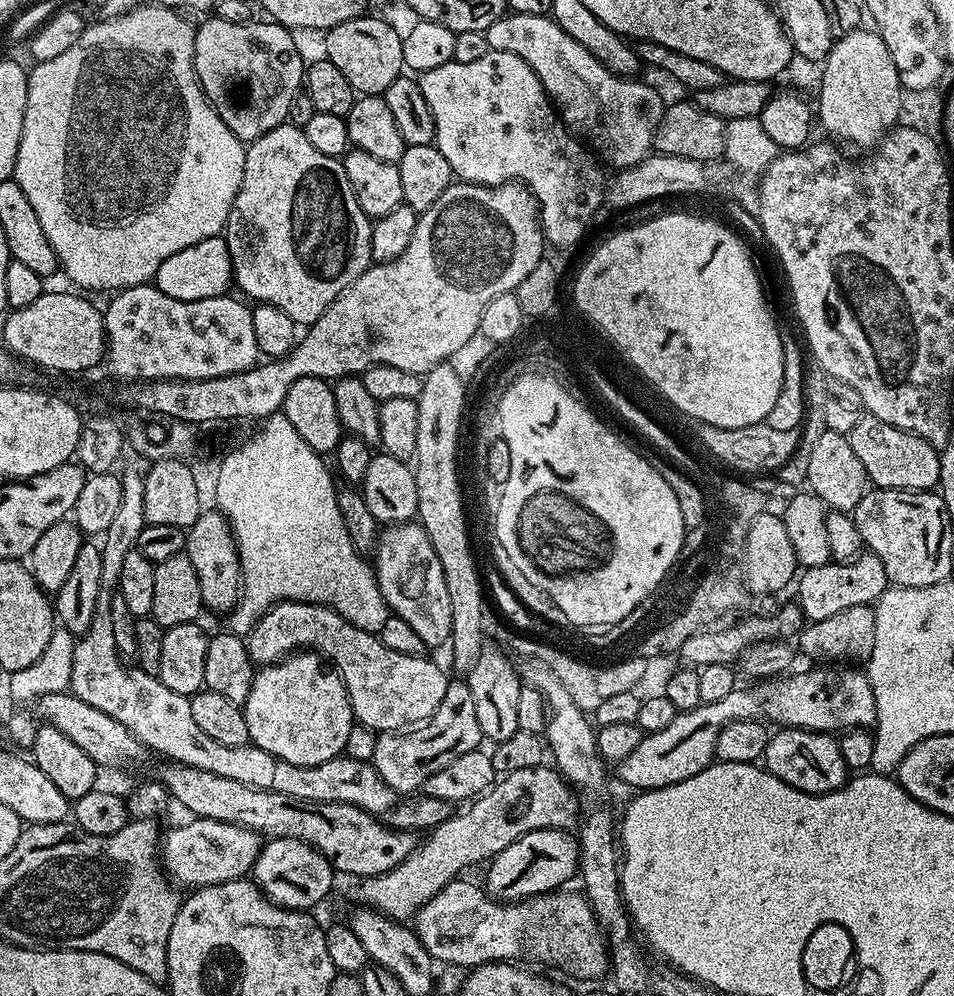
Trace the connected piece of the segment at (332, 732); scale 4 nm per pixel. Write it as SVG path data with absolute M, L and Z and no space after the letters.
M300 650L276 664L263 665L252 677L252 689L242 705L246 718L248 739L257 748L282 758L282 762L294 762L294 766L318 766L341 755L346 737L354 723L350 698L344 679L321 653Z

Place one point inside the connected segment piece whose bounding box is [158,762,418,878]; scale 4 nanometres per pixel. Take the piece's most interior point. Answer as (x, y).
(361, 845)

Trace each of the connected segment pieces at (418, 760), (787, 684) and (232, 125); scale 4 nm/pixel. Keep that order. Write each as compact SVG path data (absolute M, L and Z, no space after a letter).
M456 678L449 683L446 694L442 694L442 702L438 702L438 710L434 710L427 722L411 730L379 733L374 746L374 758L370 762L374 770L382 774L382 782L386 782L386 786L390 786L397 794L416 794L423 789L426 778L438 774L438 770L454 758L477 751L481 744L470 686L463 679Z
M816 666L812 669L814 669L813 672L808 672L805 676L788 674L775 682L765 683L757 687L760 688L757 692L747 692L743 686L737 686L732 693L727 694L726 698L717 704L700 703L697 708L692 708L689 712L677 712L674 722L670 722L666 730L644 735L642 742L638 742L638 747L633 753L621 764L615 765L614 772L620 775L622 783L636 788L632 790L665 788L678 782L686 782L686 778L694 778L694 774L698 774L703 768L709 768L716 760L716 743L720 737L720 731L734 720L758 720L772 726L803 728L805 732L827 734L843 734L853 729L868 730L875 725L876 702L867 671L856 666Z
M209 18L195 29L194 66L196 77L200 80L200 88L204 97L212 104L213 110L226 122L226 126L238 139L251 142L262 134L274 130L279 124L288 120L290 102L301 91L304 83L306 60L300 57L296 49L296 40L291 31L275 22L259 24L239 24Z

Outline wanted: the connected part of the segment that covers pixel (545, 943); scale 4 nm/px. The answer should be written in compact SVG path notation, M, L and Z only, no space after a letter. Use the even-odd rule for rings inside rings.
M468 878L452 880L437 896L427 900L414 917L414 931L422 946L426 946L426 950L432 955L433 961L444 966L471 970L479 964L537 960L540 964L561 968L580 980L592 980L609 971L608 945L600 931L600 923L588 904L587 896L579 891L557 890L544 896L532 896L529 900L501 902L492 899L479 883L471 884L464 879Z

